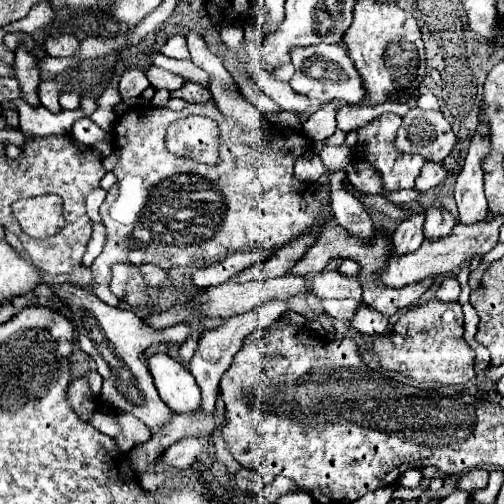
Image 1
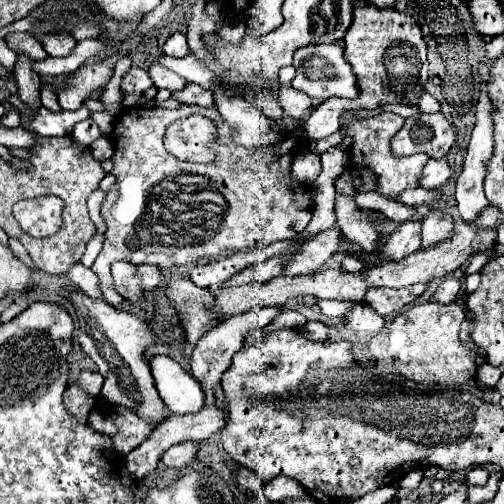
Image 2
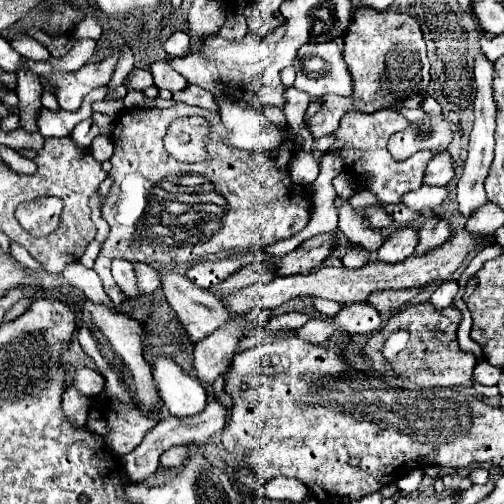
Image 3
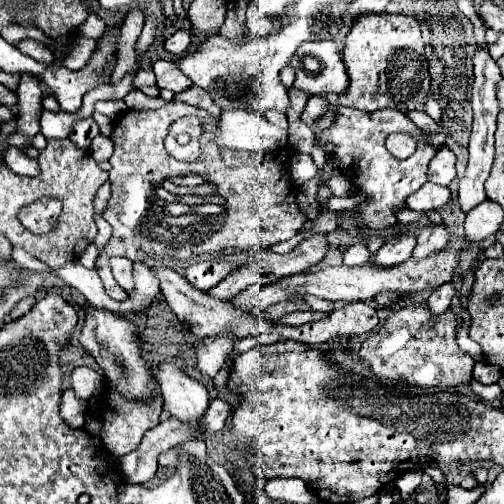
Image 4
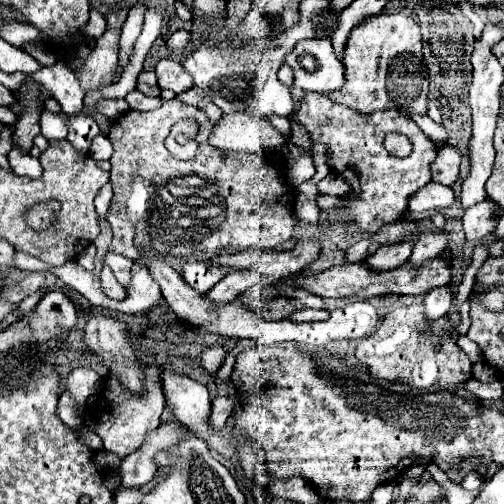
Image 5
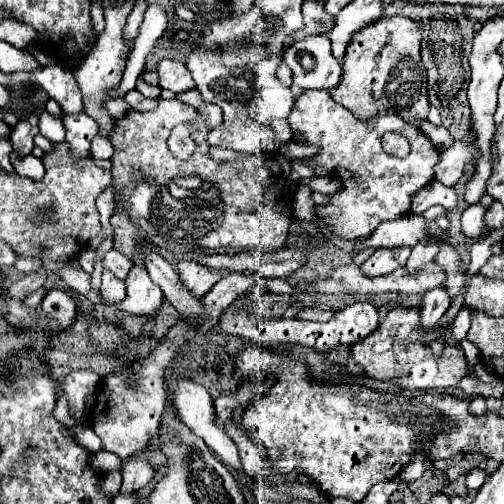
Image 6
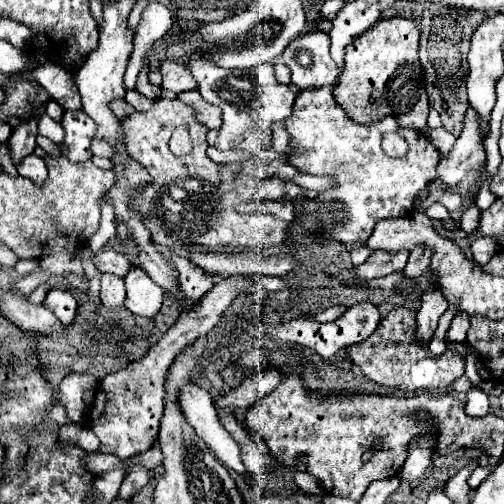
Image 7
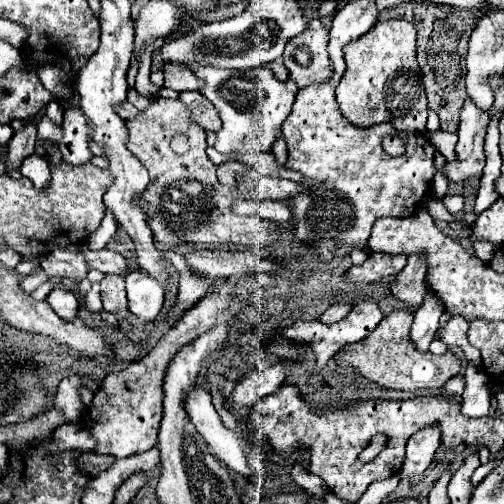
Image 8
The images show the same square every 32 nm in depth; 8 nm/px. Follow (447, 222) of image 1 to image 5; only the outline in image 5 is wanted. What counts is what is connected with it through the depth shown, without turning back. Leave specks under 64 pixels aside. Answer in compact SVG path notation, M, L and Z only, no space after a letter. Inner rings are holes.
M424 232L424 234L416 240L414 250L412 250L412 256L410 256L408 262L410 262L412 266L424 264L426 260L436 258L446 246L448 246L448 240L446 240L446 234L444 234L444 232Z

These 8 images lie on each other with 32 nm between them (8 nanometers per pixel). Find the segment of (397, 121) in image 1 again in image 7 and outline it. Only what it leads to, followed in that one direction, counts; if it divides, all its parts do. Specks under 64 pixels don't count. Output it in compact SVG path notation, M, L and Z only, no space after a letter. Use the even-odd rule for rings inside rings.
M334 85L302 90L296 96L292 114L284 122L290 148L302 150L292 152L288 164L306 174L324 176L334 182L334 186L318 192L314 200L304 198L296 206L298 212L294 222L306 234L328 244L364 246L378 220L412 214L416 198L436 178L440 152L432 148L432 142L422 132L398 128L394 116L366 126L352 122L335 101L332 90ZM384 132L400 132L408 140L408 154L402 158L388 156L380 146Z

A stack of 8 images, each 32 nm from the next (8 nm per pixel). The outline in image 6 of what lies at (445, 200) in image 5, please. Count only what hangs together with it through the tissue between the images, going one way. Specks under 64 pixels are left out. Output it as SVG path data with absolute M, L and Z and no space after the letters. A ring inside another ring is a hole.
M430 182L412 198L412 212L422 214L424 210L428 210L434 204L444 206L446 210L454 210L458 206L458 200L460 198L454 192L454 188L448 188L440 182Z

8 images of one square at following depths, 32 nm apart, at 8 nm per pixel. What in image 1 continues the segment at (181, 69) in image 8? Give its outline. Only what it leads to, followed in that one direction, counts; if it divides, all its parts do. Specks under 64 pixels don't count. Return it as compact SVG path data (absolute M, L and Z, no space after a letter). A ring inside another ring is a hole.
M150 66L150 68L146 70L146 76L148 76L152 88L156 88L156 90L164 88L164 90L170 90L170 92L172 92L172 90L182 88L182 84L184 84L184 78L182 78L182 76L172 74L172 72L168 72L168 70L162 70L162 68L158 68L158 66Z

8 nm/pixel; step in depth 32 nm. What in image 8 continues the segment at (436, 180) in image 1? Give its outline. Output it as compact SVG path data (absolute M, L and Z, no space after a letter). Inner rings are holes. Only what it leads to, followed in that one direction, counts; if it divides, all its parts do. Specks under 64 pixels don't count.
M472 98L464 100L464 106L460 110L460 124L458 124L458 144L456 154L458 162L446 164L444 172L448 180L468 180L468 178L482 178L482 168L486 164L484 158L484 136L486 128L492 120L492 110L482 112L482 108L476 108Z

